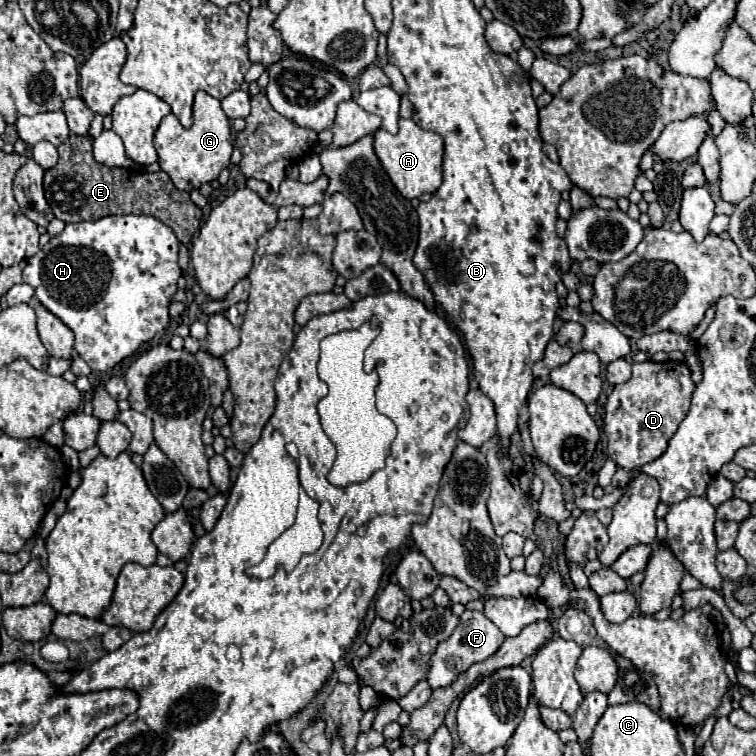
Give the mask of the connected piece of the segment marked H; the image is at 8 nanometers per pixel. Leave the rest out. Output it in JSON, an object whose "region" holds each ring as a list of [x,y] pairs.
{"region":[[[110,215],[88,223],[68,223],[60,235],[52,237],[50,243],[26,261],[24,283],[34,289],[36,299],[48,311],[74,331],[74,349],[90,369],[108,371],[166,329],[170,321],[168,305],[182,275],[178,247],[180,241],[172,229],[150,215]]]}

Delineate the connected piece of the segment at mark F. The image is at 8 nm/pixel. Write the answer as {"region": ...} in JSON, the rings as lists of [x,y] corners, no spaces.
{"region":[[[466,609],[460,615],[460,625],[454,629],[454,633],[436,647],[436,653],[430,659],[430,669],[428,669],[426,681],[430,683],[432,689],[448,687],[470,665],[480,663],[480,661],[488,659],[490,655],[494,655],[498,651],[498,647],[502,645],[502,641],[504,641],[504,635],[500,633],[500,629],[484,613]]]}

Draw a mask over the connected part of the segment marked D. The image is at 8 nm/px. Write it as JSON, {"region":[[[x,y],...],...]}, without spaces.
{"region":[[[632,363],[632,377],[626,383],[616,385],[608,395],[604,417],[608,457],[616,461],[618,467],[634,471],[664,455],[664,449],[668,449],[668,441],[674,437],[678,425],[688,413],[694,387],[696,385],[686,363]]]}

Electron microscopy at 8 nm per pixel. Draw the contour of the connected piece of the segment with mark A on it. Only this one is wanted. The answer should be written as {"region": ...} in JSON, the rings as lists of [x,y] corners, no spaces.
{"region":[[[400,119],[400,131],[396,135],[378,129],[374,133],[374,151],[380,163],[384,165],[384,171],[388,173],[390,181],[406,199],[414,199],[424,193],[434,193],[442,185],[442,137],[438,133],[420,129],[412,119]]]}

